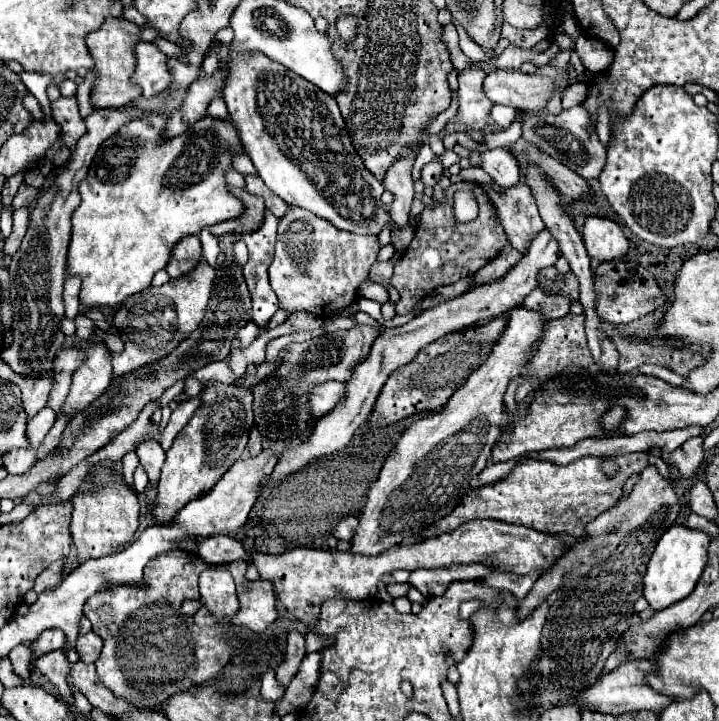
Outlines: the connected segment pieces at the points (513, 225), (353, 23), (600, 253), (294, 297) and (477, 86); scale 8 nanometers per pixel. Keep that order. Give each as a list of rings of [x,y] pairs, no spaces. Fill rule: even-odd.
[[[473,182],[473,184],[481,186],[489,196],[489,202],[497,212],[497,220],[503,226],[509,244],[525,254],[529,242],[545,228],[529,186],[525,182],[519,182],[509,190],[503,188],[501,192],[497,192],[489,184],[481,184],[481,182]]]
[[[341,16],[341,18],[337,18],[335,28],[337,28],[339,38],[341,38],[345,44],[353,42],[353,38],[357,36],[357,20],[355,20],[353,16]]]
[[[589,216],[583,224],[583,242],[593,260],[609,262],[627,254],[629,242],[621,226],[609,218]]]
[[[289,206],[285,218],[279,222],[275,258],[269,266],[271,286],[279,298],[279,306],[289,314],[311,312],[321,318],[337,308],[349,306],[357,298],[357,288],[367,280],[379,248],[379,240],[373,236],[337,230],[313,212]]]
[[[469,68],[459,74],[459,112],[457,116],[449,122],[447,132],[457,132],[457,130],[483,130],[489,122],[489,110],[493,102],[483,94],[483,78],[487,72],[481,68]]]

